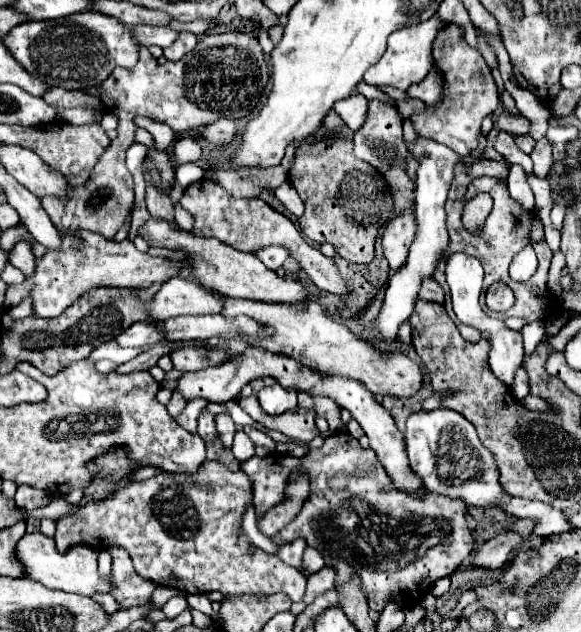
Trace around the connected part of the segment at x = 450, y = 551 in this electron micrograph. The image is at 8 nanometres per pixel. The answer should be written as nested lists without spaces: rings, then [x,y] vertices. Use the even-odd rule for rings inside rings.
[[[334,433],[320,449],[310,449],[302,459],[280,457],[278,453],[272,453],[268,457],[252,457],[244,461],[240,467],[242,471],[246,471],[254,485],[254,509],[258,519],[262,519],[274,505],[282,503],[286,481],[290,479],[290,473],[294,473],[300,465],[302,473],[310,477],[310,497],[304,501],[302,511],[296,515],[296,519],[288,523],[282,531],[278,531],[272,541],[276,545],[284,545],[294,541],[296,537],[304,537],[310,547],[320,549],[326,565],[332,565],[336,569],[336,585],[344,583],[350,573],[358,573],[362,579],[362,587],[366,589],[368,605],[378,613],[382,613],[388,603],[396,603],[402,609],[412,607],[434,581],[450,577],[464,561],[468,561],[470,553],[474,551],[474,537],[464,519],[466,505],[460,499],[450,499],[434,493],[426,493],[418,499],[416,495],[412,497],[410,493],[396,489],[394,481],[390,481],[390,475],[378,461],[376,453],[370,447],[364,449],[350,433]],[[342,473],[344,487],[332,489],[332,481]]]

